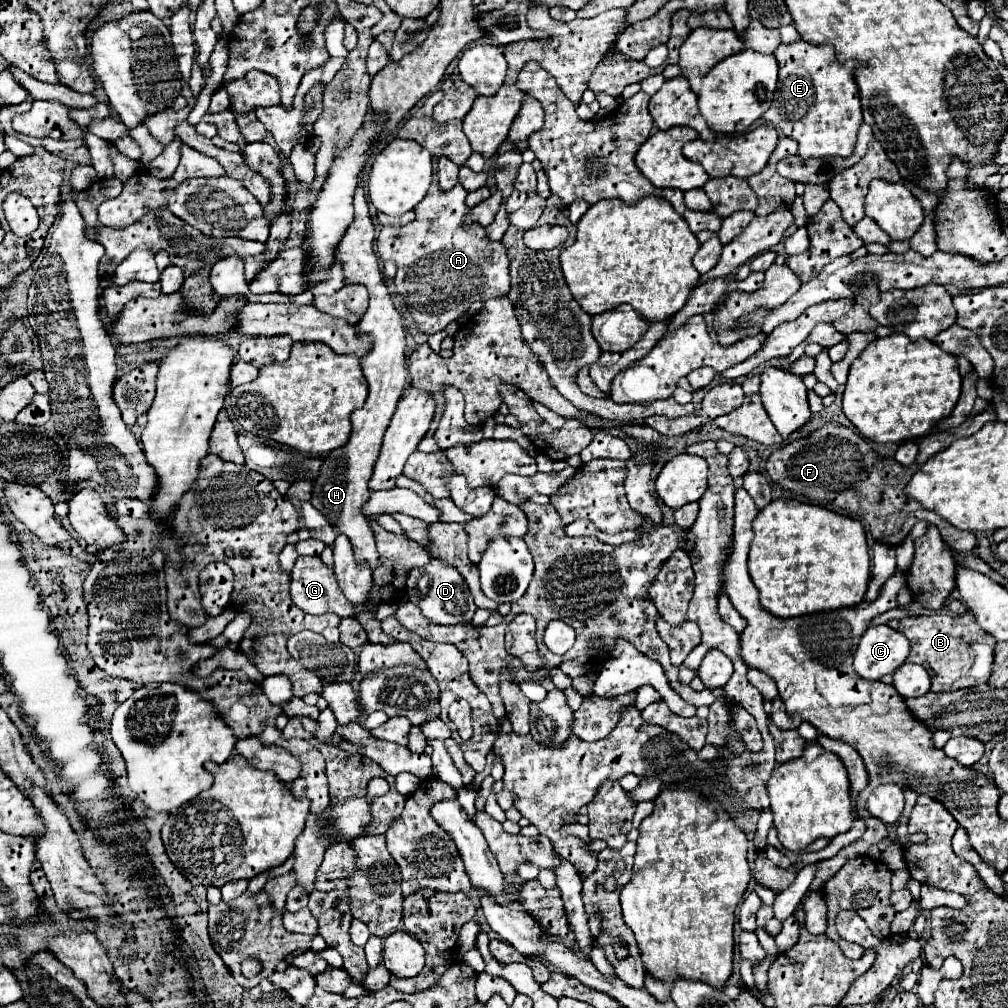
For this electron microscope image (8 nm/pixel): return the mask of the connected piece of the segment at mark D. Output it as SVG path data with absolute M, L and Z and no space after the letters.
M434 558L434 562L430 562L430 566L410 570L406 590L410 594L410 602L418 604L422 608L422 614L436 624L448 624L448 626L464 624L464 622L472 620L472 616L476 612L476 604L472 600L472 594L466 586L466 580L462 578L462 574L458 574L458 570L454 570L454 566L446 566L446 562L442 562L438 558Z

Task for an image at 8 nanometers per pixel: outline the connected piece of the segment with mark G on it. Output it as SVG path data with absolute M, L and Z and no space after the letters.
M304 556L296 560L292 570L290 596L292 602L306 614L332 612L340 618L348 618L356 612L356 608L338 588L334 572L324 566L318 556Z

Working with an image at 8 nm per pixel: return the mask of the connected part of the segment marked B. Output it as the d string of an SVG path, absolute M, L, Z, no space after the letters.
M966 612L964 616L932 614L932 616L912 616L902 618L898 630L910 640L910 662L922 664L932 670L932 688L930 692L954 692L960 688L972 688L988 682L996 640L990 638L978 624L974 614Z

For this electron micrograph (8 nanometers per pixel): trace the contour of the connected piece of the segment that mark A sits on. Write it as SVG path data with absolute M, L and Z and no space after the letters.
M438 156L432 158L433 162L433 180L428 194L424 200L416 206L416 220L406 224L406 226L384 226L380 230L380 236L376 240L378 244L378 256L388 262L394 260L398 264L398 274L394 278L396 290L400 296L404 296L410 302L410 314L416 322L416 326L426 332L426 334L436 334L444 330L452 320L460 318L472 302L476 300L486 300L486 292L490 288L490 298L506 296L510 292L510 274L508 274L508 254L502 242L492 242L488 234L484 232L482 226L470 226L462 228L462 220L468 214L468 206L464 204L466 190L462 186L454 186L452 190L442 190L438 184Z

